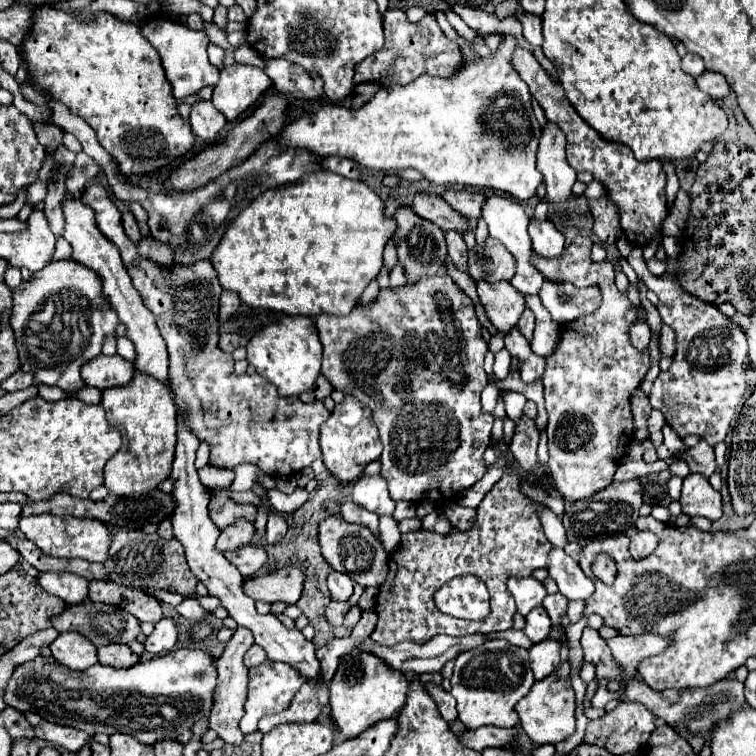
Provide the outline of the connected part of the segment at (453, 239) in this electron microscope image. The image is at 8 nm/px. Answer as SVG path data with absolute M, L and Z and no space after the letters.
M445 231L445 241L447 241L447 247L449 247L449 257L451 261L467 271L467 245L463 241L463 237L459 235L459 231Z

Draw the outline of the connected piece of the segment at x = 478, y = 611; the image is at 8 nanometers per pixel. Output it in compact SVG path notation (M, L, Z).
M459 575L435 593L437 607L459 619L483 619L489 615L489 593L475 575Z

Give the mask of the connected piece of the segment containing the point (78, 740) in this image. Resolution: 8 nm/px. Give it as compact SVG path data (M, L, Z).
M41 721L35 727L35 737L57 743L57 745L65 747L67 751L79 751L91 739L85 731L79 731L73 727L63 727L57 723L47 723L47 721Z

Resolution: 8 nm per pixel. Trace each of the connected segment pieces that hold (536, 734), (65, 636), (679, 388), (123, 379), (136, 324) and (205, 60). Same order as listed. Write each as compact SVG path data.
M561 663L551 675L541 681L535 681L531 691L517 703L515 709L519 713L521 727L533 743L555 745L559 741L569 739L575 733L575 693L571 687L571 665Z
M75 631L59 633L59 637L49 645L53 657L63 667L73 671L83 671L97 663L97 647L85 637Z
M635 247L627 257L627 263L639 273L645 285L657 293L657 309L663 323L675 331L677 347L673 365L665 373L659 373L651 387L651 407L663 413L665 421L681 439L697 435L709 445L725 441L737 403L747 389L747 335L733 319L723 315L715 303L697 299L695 295L683 291L683 287L679 287L673 279L659 279L651 275L645 261L639 259L641 253L643 251Z
M99 355L97 359L91 359L81 367L81 377L85 385L97 387L97 389L109 389L109 387L123 387L133 377L133 363L113 355Z
M65 193L63 201L61 201L61 207L63 207L63 215L65 215L63 237L73 247L73 259L79 261L79 263L83 263L85 267L93 269L101 277L101 281L103 281L103 295L109 299L111 307L117 311L121 323L127 329L127 337L135 345L135 351L137 351L135 369L141 371L141 373L145 373L145 375L151 375L157 381L161 381L169 389L171 397L175 399L175 391L173 391L171 381L169 381L169 359L167 359L165 341L163 341L163 337L159 333L155 317L143 305L141 295L135 291L135 287L131 283L131 277L129 277L129 273L127 273L127 269L125 269L125 265L121 261L121 255L119 255L117 247L97 229L95 213L91 211L91 207L87 207L83 203L81 197L71 197L69 193Z
M155 15L141 27L141 33L161 55L161 63L163 63L165 75L171 83L175 99L195 95L199 89L217 83L219 69L209 63L209 57L207 57L209 39L207 39L205 31L193 31L193 29L185 27L183 23L173 21L165 15Z

